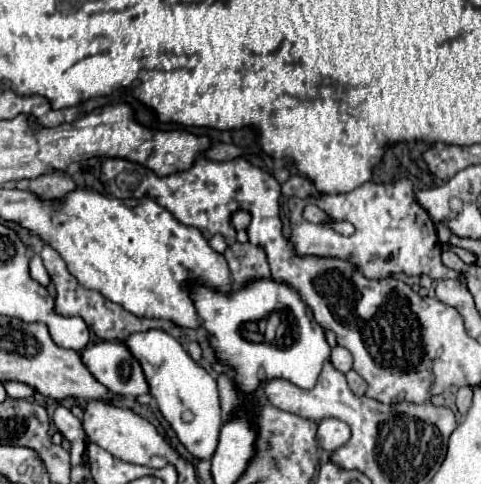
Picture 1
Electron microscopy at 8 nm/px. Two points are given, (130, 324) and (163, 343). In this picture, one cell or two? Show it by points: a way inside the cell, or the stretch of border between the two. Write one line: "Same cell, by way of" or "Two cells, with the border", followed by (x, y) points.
Two cells, with the border (124, 342), (129, 336), (150, 329), (164, 330), (171, 334), (171, 336), (179, 339)

